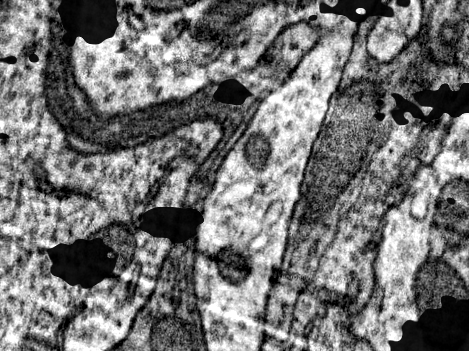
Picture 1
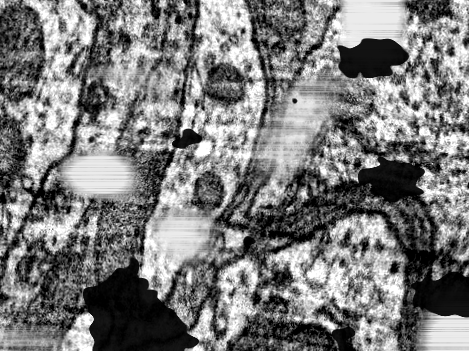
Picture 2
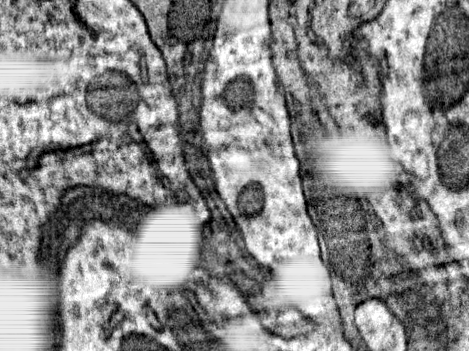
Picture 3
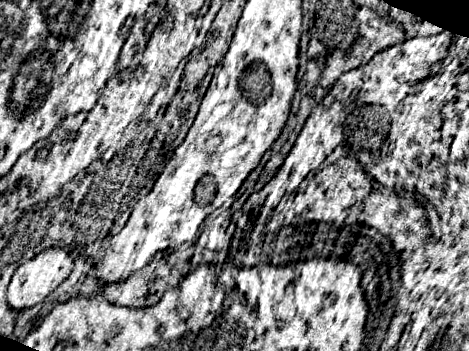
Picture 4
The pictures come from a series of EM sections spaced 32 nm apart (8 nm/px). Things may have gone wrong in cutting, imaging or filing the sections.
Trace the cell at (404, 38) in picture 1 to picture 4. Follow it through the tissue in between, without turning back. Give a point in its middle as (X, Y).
(34, 281)

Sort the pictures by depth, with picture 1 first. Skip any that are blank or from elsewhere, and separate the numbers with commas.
1, 3, 4, 2

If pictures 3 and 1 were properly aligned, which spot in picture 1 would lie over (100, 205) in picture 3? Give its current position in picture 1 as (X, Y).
(108, 135)

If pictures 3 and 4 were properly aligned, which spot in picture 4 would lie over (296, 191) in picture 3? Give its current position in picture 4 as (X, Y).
(169, 174)

